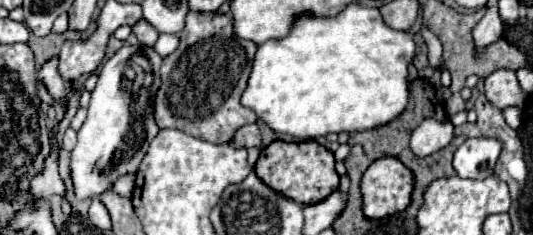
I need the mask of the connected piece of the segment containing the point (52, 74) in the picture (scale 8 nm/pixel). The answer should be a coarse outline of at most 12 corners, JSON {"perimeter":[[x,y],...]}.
{"perimeter":[[56,57],[38,71],[54,99],[66,99]]}

